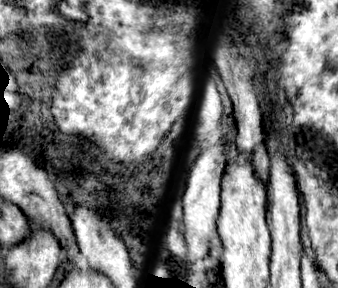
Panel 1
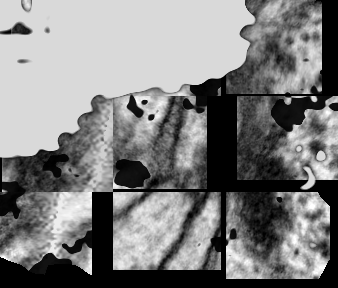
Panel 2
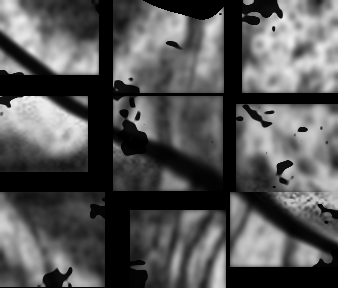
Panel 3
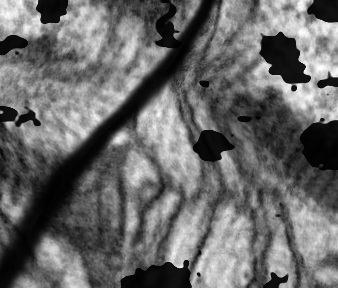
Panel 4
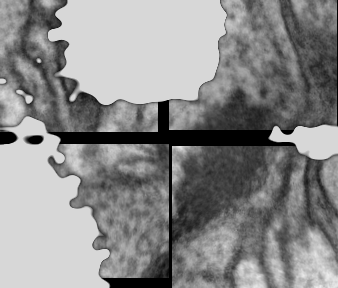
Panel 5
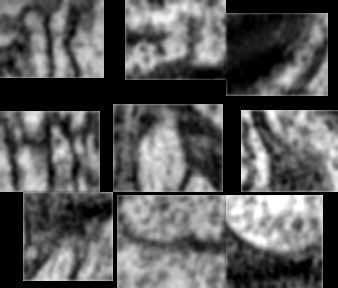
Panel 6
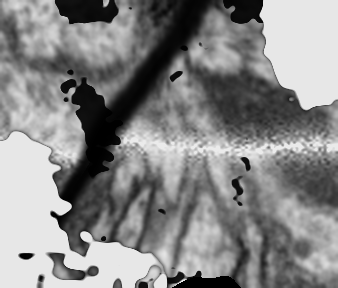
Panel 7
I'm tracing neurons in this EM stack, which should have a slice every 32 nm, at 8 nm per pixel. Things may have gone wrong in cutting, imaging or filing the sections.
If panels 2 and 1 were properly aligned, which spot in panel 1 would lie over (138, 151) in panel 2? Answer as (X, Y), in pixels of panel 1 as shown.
(204, 153)

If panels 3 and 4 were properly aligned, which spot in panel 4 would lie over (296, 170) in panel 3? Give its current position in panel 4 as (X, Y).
(315, 104)

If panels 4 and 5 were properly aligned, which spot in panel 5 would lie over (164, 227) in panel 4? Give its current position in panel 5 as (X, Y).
(24, 82)

